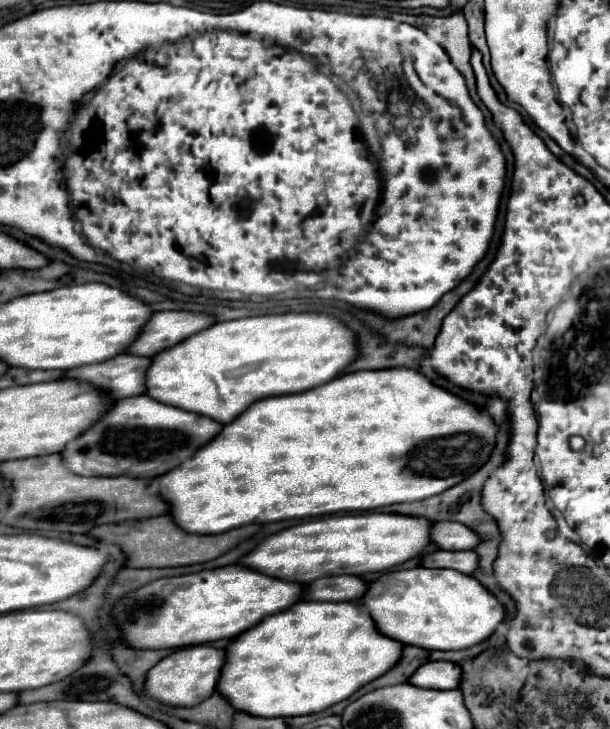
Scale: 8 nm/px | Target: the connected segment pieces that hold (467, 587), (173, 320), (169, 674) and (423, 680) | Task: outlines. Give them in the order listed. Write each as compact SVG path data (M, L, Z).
M403 569L403 571L391 571L381 575L379 579L371 581L367 585L365 595L359 599L359 605L365 607L375 621L377 631L383 635L403 643L403 645L415 645L421 649L439 649L439 651L457 651L473 647L481 641L485 641L491 633L495 633L497 625L503 621L503 607L501 603L485 589L481 583L477 583L469 575L461 575L453 569Z
M161 311L153 313L149 323L139 331L137 339L127 347L127 355L157 355L159 351L177 345L185 337L207 329L215 321L209 315L191 311Z
M207 645L177 649L175 653L167 655L165 659L161 659L155 667L151 667L147 671L145 693L149 697L153 697L155 701L171 705L171 707L195 707L215 693L223 663L225 663L223 649L215 649L215 647L207 647Z
M429 661L421 665L407 683L425 689L457 689L461 679L461 667L451 661Z

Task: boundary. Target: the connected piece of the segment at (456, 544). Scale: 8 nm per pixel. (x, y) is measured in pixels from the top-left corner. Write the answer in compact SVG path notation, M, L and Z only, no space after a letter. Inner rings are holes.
M433 523L433 543L439 549L447 551L463 551L473 549L477 545L477 535L469 531L469 527L459 523Z

